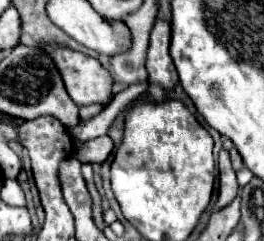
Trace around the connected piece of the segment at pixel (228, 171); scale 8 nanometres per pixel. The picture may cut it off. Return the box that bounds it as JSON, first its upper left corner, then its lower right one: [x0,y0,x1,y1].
[213,150,239,210]

